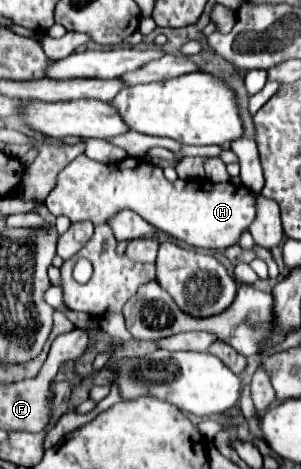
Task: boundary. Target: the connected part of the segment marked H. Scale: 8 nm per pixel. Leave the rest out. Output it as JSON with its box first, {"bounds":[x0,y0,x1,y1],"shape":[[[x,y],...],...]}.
{"bounds":[47,154,257,250],"shape":[[[85,154],[77,156],[65,170],[61,170],[57,178],[55,190],[47,196],[47,208],[55,216],[67,216],[71,222],[89,220],[93,224],[103,224],[105,218],[113,216],[121,208],[129,208],[137,212],[145,222],[149,222],[153,228],[169,234],[171,238],[177,238],[189,246],[195,248],[207,248],[207,250],[225,250],[229,246],[235,246],[243,232],[249,232],[251,224],[257,218],[257,194],[251,192],[247,186],[235,186],[231,182],[215,184],[207,178],[199,180],[175,180],[169,182],[163,176],[163,170],[155,164],[149,164],[145,160],[137,158],[125,158],[117,164],[101,164],[95,160],[89,160]]]}

